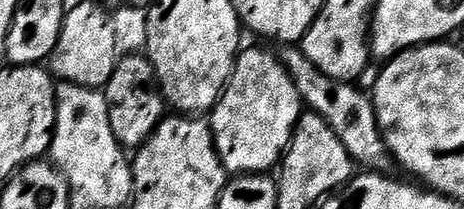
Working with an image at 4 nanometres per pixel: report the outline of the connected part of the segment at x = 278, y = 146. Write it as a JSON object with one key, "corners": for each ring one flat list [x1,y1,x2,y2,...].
{"corners":[[259,47,240,50,231,80,209,115,223,168,232,176,267,173,278,168,304,111,305,104,291,80,291,72,276,52,274,55]]}

